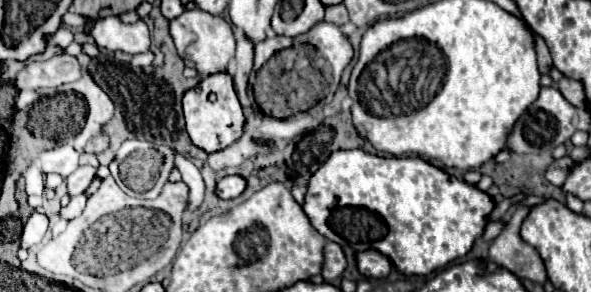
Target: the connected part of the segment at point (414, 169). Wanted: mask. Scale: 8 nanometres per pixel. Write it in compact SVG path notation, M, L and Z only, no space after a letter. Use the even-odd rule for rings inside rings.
M353 148L353 150L331 152L329 158L325 160L325 164L321 164L321 168L317 168L317 172L313 172L313 176L309 178L309 184L307 184L303 212L307 214L307 218L311 220L313 228L319 234L323 234L327 240L343 246L347 240L339 238L339 234L335 230L331 230L329 216L335 208L347 208L347 206L371 210L377 216L381 216L383 222L387 224L387 234L381 240L375 240L371 244L356 243L354 251L359 252L365 248L373 248L373 250L381 252L383 256L387 256L399 272L425 276L425 274L435 272L437 268L447 266L455 258L465 256L471 250L475 238L479 238L483 234L487 216L495 204L487 192L481 192L463 180L451 178L447 172L431 166L429 162L425 162L421 158L381 158L375 154L367 154L361 148Z

